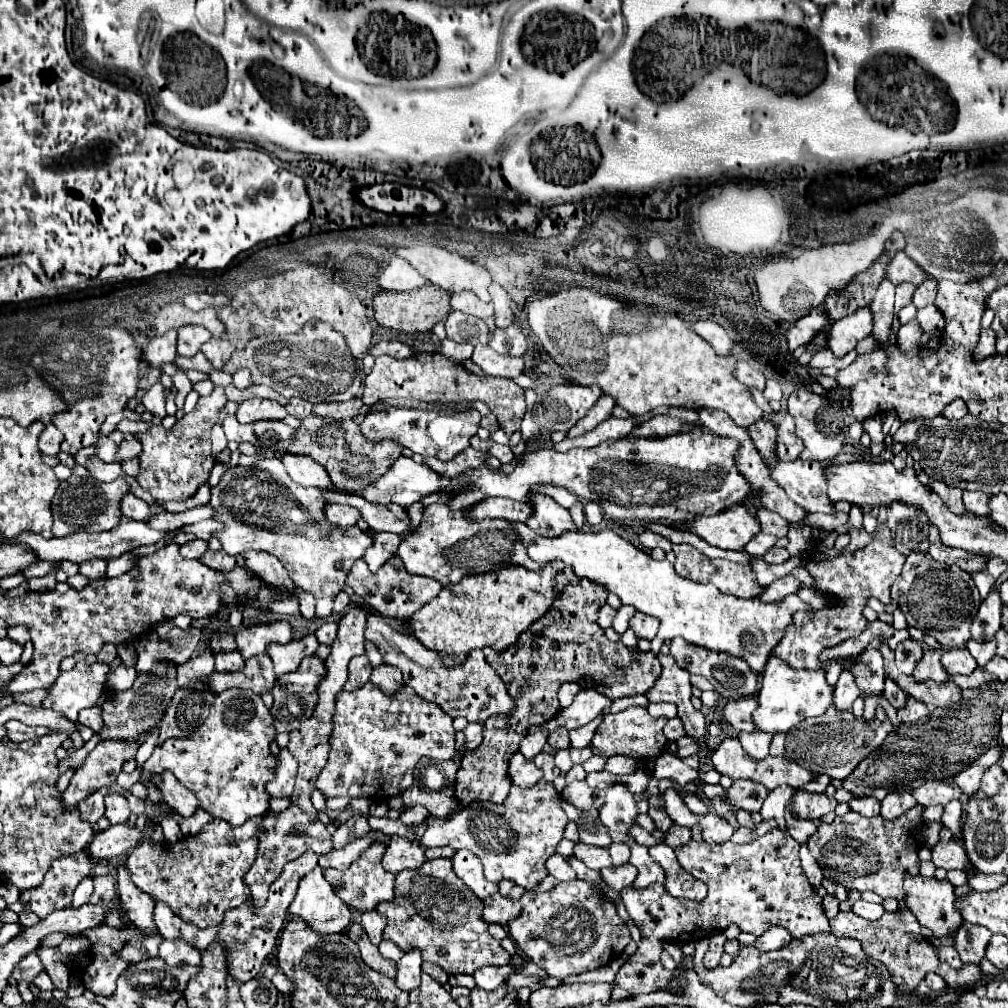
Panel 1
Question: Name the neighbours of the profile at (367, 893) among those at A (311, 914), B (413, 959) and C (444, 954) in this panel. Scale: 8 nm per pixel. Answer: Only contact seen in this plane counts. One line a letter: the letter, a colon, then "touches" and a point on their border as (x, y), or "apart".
A: touches (336, 892)
B: apart
C: touches (393, 894)

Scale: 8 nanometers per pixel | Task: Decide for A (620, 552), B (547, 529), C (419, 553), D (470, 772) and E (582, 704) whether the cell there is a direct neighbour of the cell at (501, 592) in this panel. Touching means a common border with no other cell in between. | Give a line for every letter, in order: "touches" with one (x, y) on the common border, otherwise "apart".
A: touches (565, 563)
B: apart
C: touches (493, 570)
D: touches (501, 650)
E: apart

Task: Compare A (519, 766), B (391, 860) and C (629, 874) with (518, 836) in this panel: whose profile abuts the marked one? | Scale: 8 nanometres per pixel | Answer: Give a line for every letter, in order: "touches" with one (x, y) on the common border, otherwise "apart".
A: touches (526, 787)
B: touches (420, 845)
C: apart

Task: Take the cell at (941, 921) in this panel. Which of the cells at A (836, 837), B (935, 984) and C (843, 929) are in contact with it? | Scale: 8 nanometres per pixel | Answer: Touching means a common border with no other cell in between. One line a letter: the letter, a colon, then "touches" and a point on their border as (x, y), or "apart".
A: touches (903, 882)
B: apart
C: touches (914, 916)

